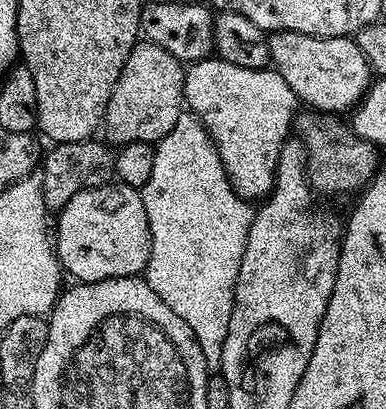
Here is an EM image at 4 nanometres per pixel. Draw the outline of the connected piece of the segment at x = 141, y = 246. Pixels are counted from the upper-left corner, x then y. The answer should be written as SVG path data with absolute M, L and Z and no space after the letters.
M110 183L79 191L55 217L55 248L62 270L77 283L144 274L151 255L151 231L140 192Z

